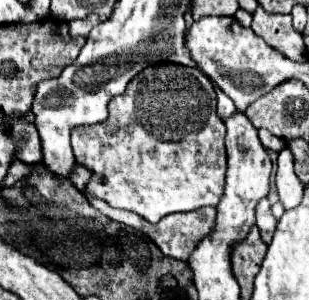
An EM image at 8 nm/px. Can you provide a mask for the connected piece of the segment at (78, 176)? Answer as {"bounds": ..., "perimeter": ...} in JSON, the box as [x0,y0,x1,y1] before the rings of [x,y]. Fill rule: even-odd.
{"bounds":[68,162,92,192],"perimeter":[[[78,162],[72,166],[72,172],[70,172],[70,176],[68,176],[68,180],[70,180],[80,192],[84,192],[86,184],[90,182],[90,178],[92,178],[92,170],[86,168],[86,166],[82,166],[82,164],[78,164]]]}

